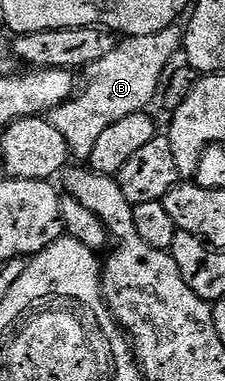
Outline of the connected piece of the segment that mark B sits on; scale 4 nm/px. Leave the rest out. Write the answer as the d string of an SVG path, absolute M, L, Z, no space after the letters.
M181 24L169 25L164 31L139 37L123 36L109 55L86 66L86 86L79 88L69 101L50 110L48 119L68 143L75 158L89 159L92 147L100 140L100 134L112 123L128 119L128 115L141 113L159 96L164 78L171 68L170 60L179 56L184 45L184 29Z

